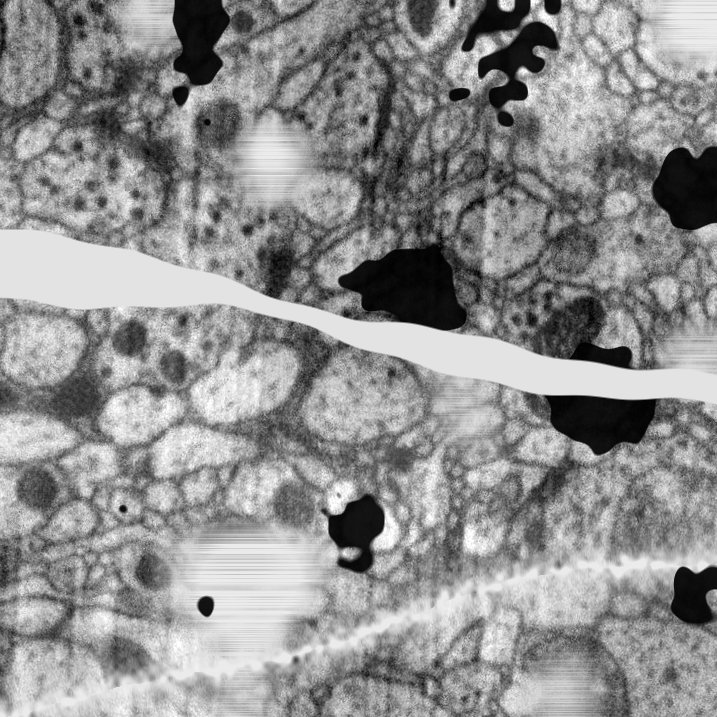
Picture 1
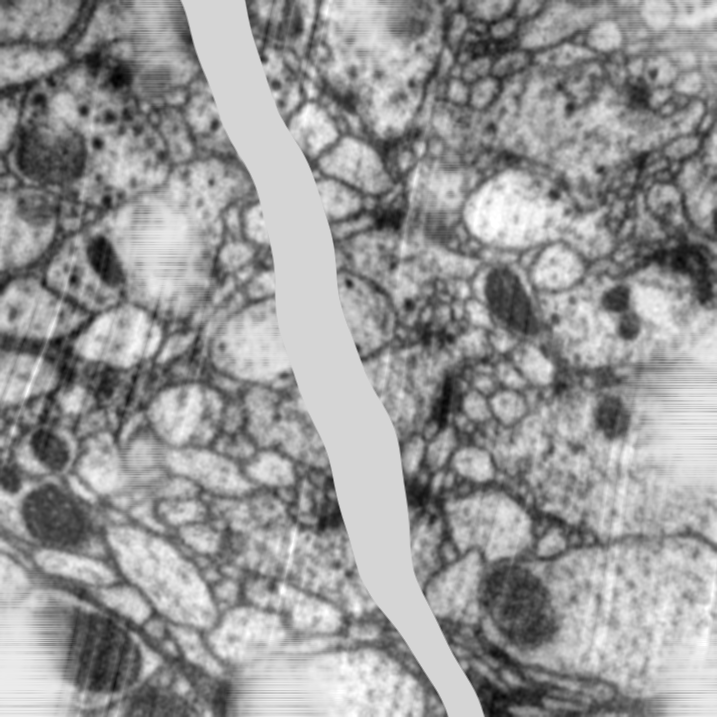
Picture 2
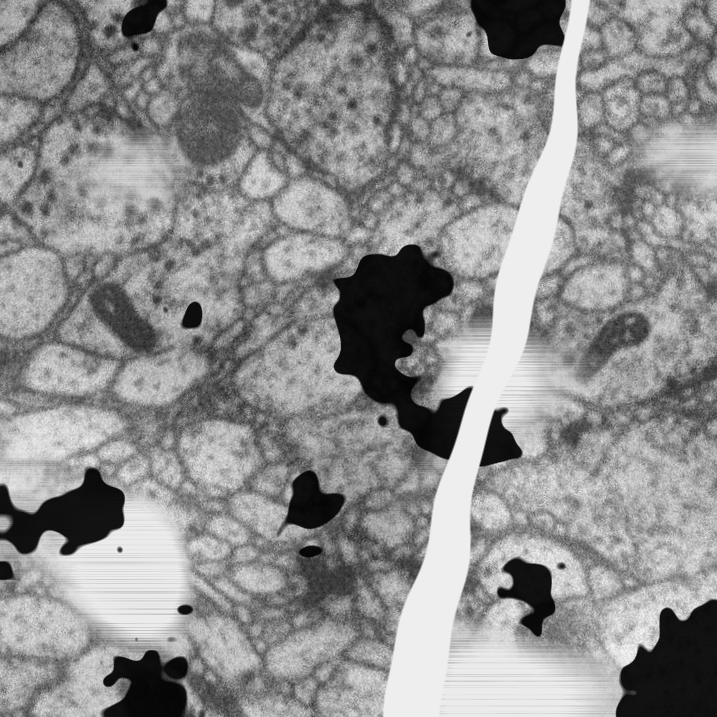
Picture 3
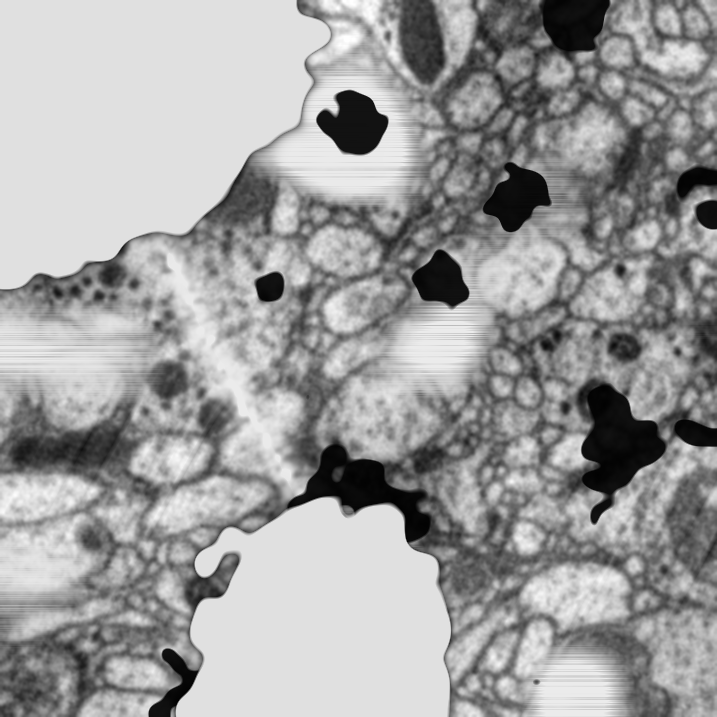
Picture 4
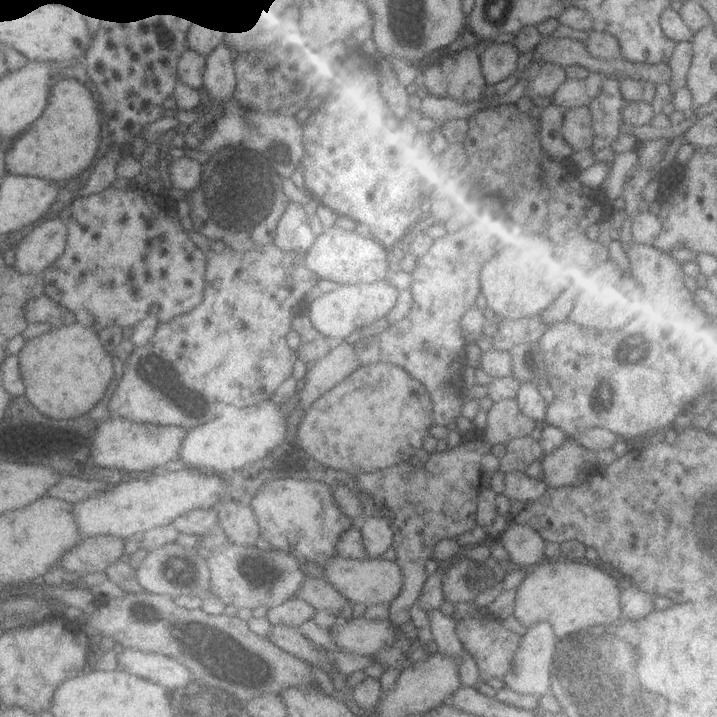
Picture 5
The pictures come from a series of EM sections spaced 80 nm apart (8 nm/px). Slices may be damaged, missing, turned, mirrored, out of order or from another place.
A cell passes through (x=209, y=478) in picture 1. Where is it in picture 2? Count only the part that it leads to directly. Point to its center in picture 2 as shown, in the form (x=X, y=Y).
(x=143, y=454)

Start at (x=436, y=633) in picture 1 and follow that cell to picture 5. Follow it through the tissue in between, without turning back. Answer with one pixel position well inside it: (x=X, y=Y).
(x=422, y=686)

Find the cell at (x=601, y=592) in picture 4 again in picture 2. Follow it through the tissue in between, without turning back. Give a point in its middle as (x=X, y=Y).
(x=501, y=528)

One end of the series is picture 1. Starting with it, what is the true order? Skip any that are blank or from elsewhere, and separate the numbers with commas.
1, 4, 5, 3, 2

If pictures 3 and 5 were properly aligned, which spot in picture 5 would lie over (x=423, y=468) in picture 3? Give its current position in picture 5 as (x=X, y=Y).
(x=482, y=509)

